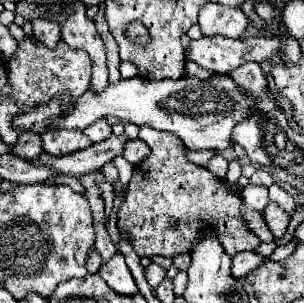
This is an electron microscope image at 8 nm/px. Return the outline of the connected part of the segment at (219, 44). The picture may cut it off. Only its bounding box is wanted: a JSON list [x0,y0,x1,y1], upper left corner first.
[186,34,282,74]

